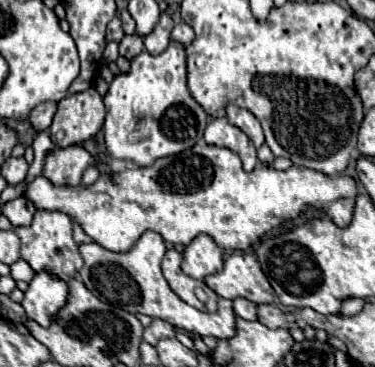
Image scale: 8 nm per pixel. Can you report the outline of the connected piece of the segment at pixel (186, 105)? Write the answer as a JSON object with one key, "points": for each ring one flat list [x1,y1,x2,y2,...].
{"points":[[171,40,167,50,159,56,153,56,149,52,141,52,131,60,131,68,125,74,117,74,111,82,107,94,103,96,107,116,103,124,105,132,105,144,111,158,133,162,137,166,149,166,149,162,155,162,161,156,173,156,181,150,187,150,195,146,203,138,203,130,207,126,205,110,197,100,189,94,187,82,185,82,185,48]]}

